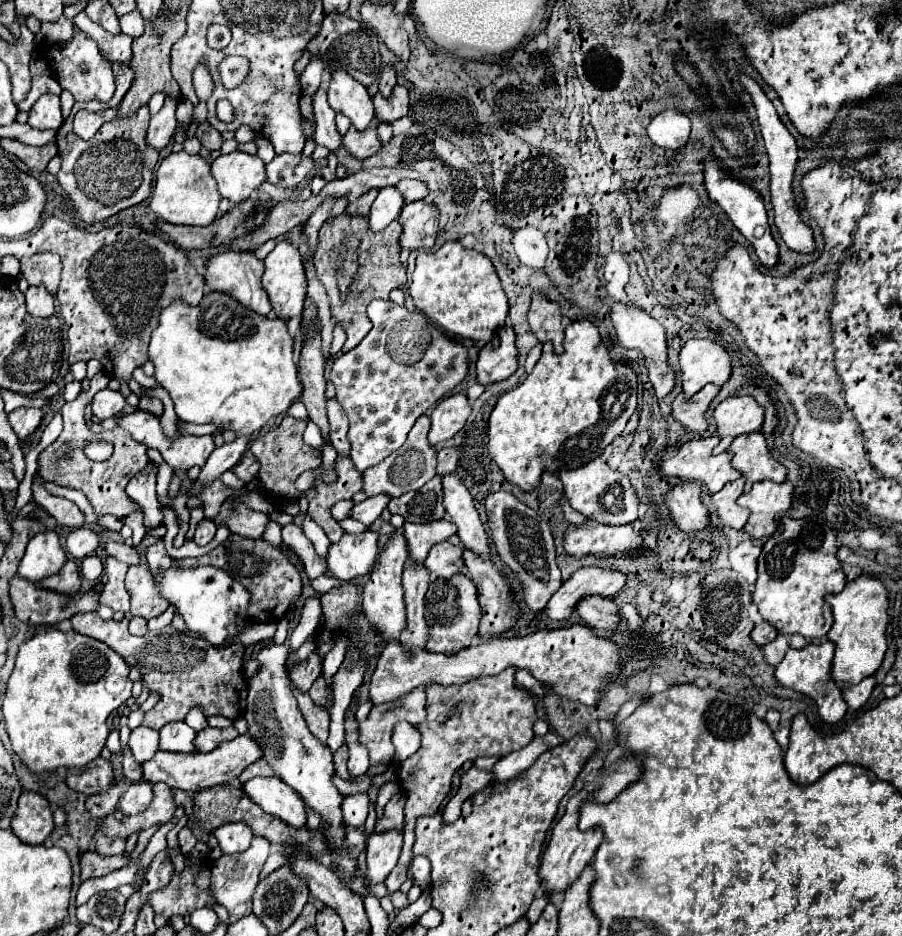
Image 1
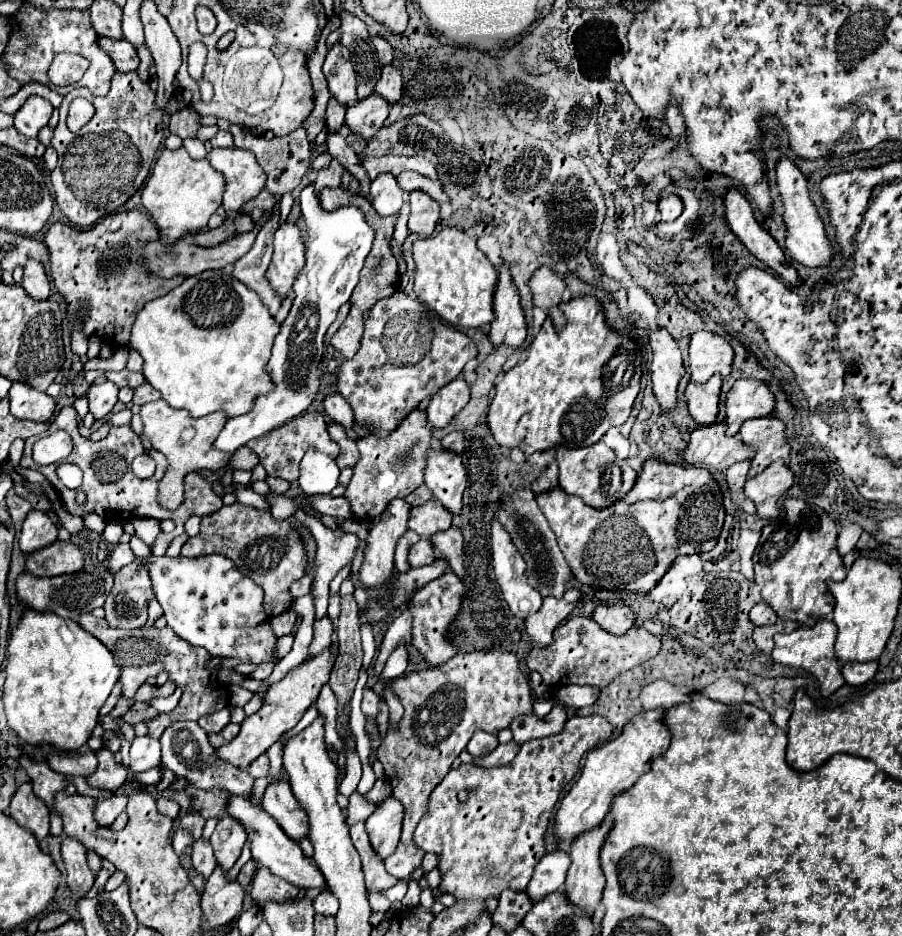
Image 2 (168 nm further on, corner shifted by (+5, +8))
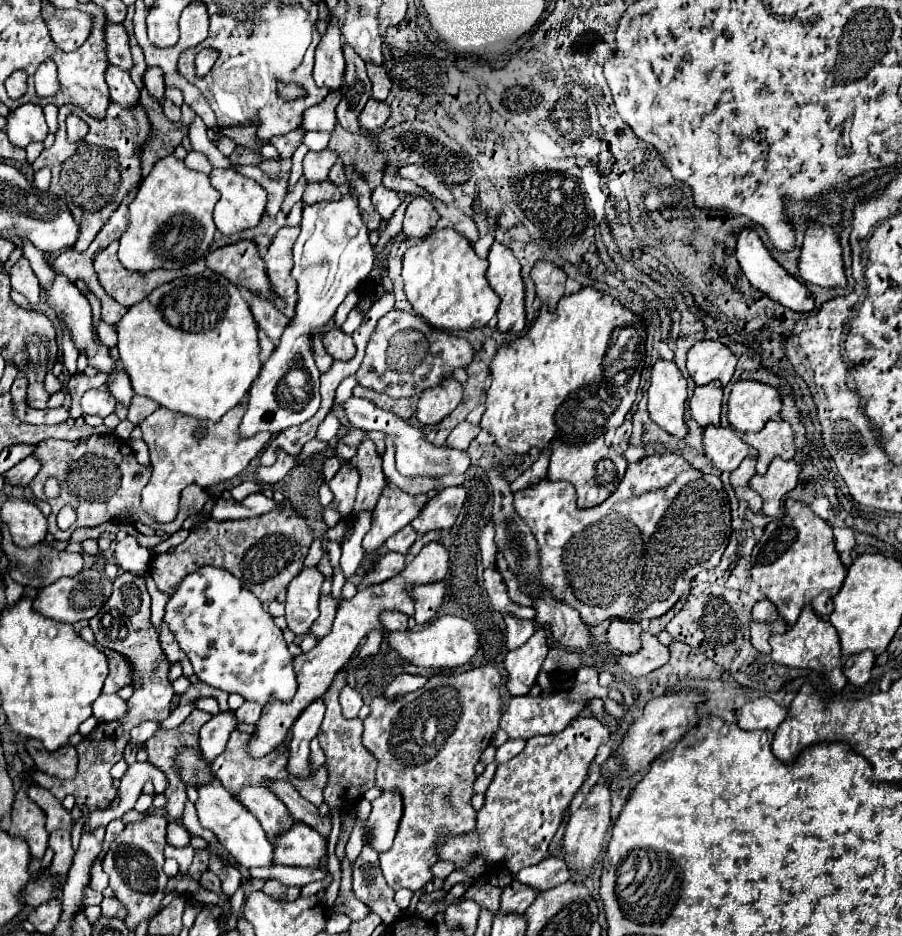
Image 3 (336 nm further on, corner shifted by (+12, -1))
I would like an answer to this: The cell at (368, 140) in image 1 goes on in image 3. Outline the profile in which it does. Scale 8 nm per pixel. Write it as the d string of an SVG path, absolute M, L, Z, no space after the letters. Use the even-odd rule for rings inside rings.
M369 98L369 102L365 104L365 110L361 112L361 126L373 132L387 122L389 114L391 114L391 108L385 102L377 102L375 98Z

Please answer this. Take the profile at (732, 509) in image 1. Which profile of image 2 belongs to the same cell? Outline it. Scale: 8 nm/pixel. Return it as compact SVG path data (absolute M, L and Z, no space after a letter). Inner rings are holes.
M742 461L742 463L736 463L732 465L728 471L726 471L726 483L728 483L728 491L730 491L730 497L734 501L736 507L742 507L744 513L748 515L754 515L756 513L756 507L752 505L750 499L744 497L744 481L746 481L746 475L748 475L748 469L750 469L750 461Z

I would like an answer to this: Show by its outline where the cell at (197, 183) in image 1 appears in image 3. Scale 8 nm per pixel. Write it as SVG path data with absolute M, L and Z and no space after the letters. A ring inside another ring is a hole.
M175 156L159 160L129 204L129 226L119 238L117 252L121 264L131 272L151 272L157 268L177 270L203 258L215 236L213 206L217 200L219 194L207 174L189 170Z

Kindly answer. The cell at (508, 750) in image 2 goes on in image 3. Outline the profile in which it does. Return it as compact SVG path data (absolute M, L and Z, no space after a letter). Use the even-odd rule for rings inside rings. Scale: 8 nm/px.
M507 740L503 746L497 748L495 762L497 762L497 764L503 764L503 762L511 760L513 756L517 756L517 754L525 748L525 744L527 744L527 742L523 742L523 740Z

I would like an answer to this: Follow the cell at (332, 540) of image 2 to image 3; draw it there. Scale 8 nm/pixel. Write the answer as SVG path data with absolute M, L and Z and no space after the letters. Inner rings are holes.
M303 568L299 576L295 576L287 586L287 600L285 600L285 620L287 628L303 636L309 632L311 624L317 620L319 614L319 590L325 576L317 568Z

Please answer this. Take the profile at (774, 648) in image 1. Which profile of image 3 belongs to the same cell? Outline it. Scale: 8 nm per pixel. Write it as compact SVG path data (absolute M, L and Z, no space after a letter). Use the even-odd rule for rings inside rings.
M783 618L775 620L775 622L751 622L751 644L761 652L761 654L771 654L771 646L769 646L769 636L771 634L781 634L787 630L787 622L783 622Z

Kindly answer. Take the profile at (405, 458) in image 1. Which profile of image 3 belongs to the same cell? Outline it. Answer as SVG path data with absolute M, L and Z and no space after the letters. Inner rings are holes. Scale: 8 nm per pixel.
M365 440L359 444L359 452L357 452L355 460L357 460L357 470L359 470L361 482L359 482L355 510L353 510L351 518L355 518L355 514L359 510L373 510L373 506L377 504L377 498L381 494L381 486L385 486L385 482L387 482L385 474L381 470L381 458L371 440Z

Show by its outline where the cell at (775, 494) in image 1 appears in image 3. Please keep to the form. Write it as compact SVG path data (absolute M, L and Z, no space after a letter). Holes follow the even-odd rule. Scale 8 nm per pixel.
M773 458L769 464L769 470L761 476L755 474L749 482L749 486L761 494L763 498L763 514L779 518L783 514L781 510L781 498L791 492L797 486L797 476L799 476L799 464L783 458Z

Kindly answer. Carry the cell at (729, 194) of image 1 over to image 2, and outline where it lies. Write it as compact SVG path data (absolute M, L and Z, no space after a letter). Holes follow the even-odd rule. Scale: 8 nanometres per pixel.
M736 187L726 189L724 209L726 209L726 221L732 229L732 233L746 245L746 249L758 261L768 265L784 283L796 285L798 283L796 269L786 261L784 251L770 237L770 233L766 229L762 229L760 223L754 219L750 203L742 197L742 193Z

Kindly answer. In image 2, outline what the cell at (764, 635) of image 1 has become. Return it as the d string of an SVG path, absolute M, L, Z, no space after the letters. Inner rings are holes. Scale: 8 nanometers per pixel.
M758 603L758 605L754 605L752 611L750 611L750 621L752 621L754 625L758 625L758 627L762 627L762 625L774 625L776 619L778 619L776 613L774 613L766 603Z

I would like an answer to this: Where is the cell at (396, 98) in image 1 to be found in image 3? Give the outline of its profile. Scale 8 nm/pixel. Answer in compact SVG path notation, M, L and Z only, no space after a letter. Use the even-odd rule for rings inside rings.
M367 62L367 76L369 76L371 84L373 84L373 98L385 100L389 90L391 90L391 80L389 80L385 68L377 66L373 62Z

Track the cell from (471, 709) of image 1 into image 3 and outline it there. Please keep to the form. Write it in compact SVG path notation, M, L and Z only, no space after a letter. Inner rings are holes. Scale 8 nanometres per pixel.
M479 666L455 676L435 674L423 688L395 698L393 702L383 696L373 698L371 714L363 720L363 744L379 760L377 786L383 790L399 790L405 804L393 846L379 854L383 876L393 890L421 890L427 882L433 880L431 868L435 862L439 862L437 844L441 844L441 836L459 836L475 828L477 812L471 806L475 782L473 768L499 728L499 718L503 712L499 698L501 686L503 676L495 666Z

